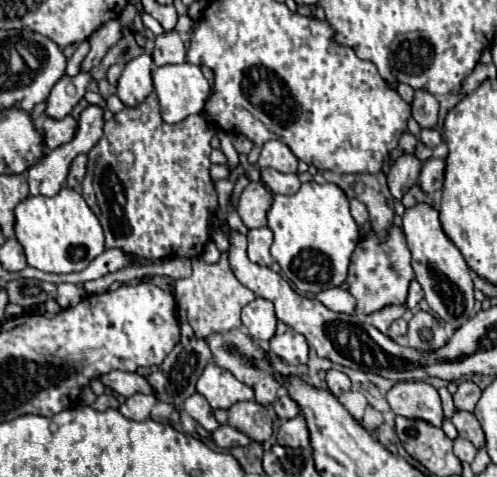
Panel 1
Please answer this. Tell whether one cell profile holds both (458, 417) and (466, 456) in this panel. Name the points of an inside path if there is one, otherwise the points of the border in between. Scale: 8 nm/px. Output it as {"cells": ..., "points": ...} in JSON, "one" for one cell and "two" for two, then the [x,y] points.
{"cells":"two","points":[[459,437],[469,440],[478,451]]}

